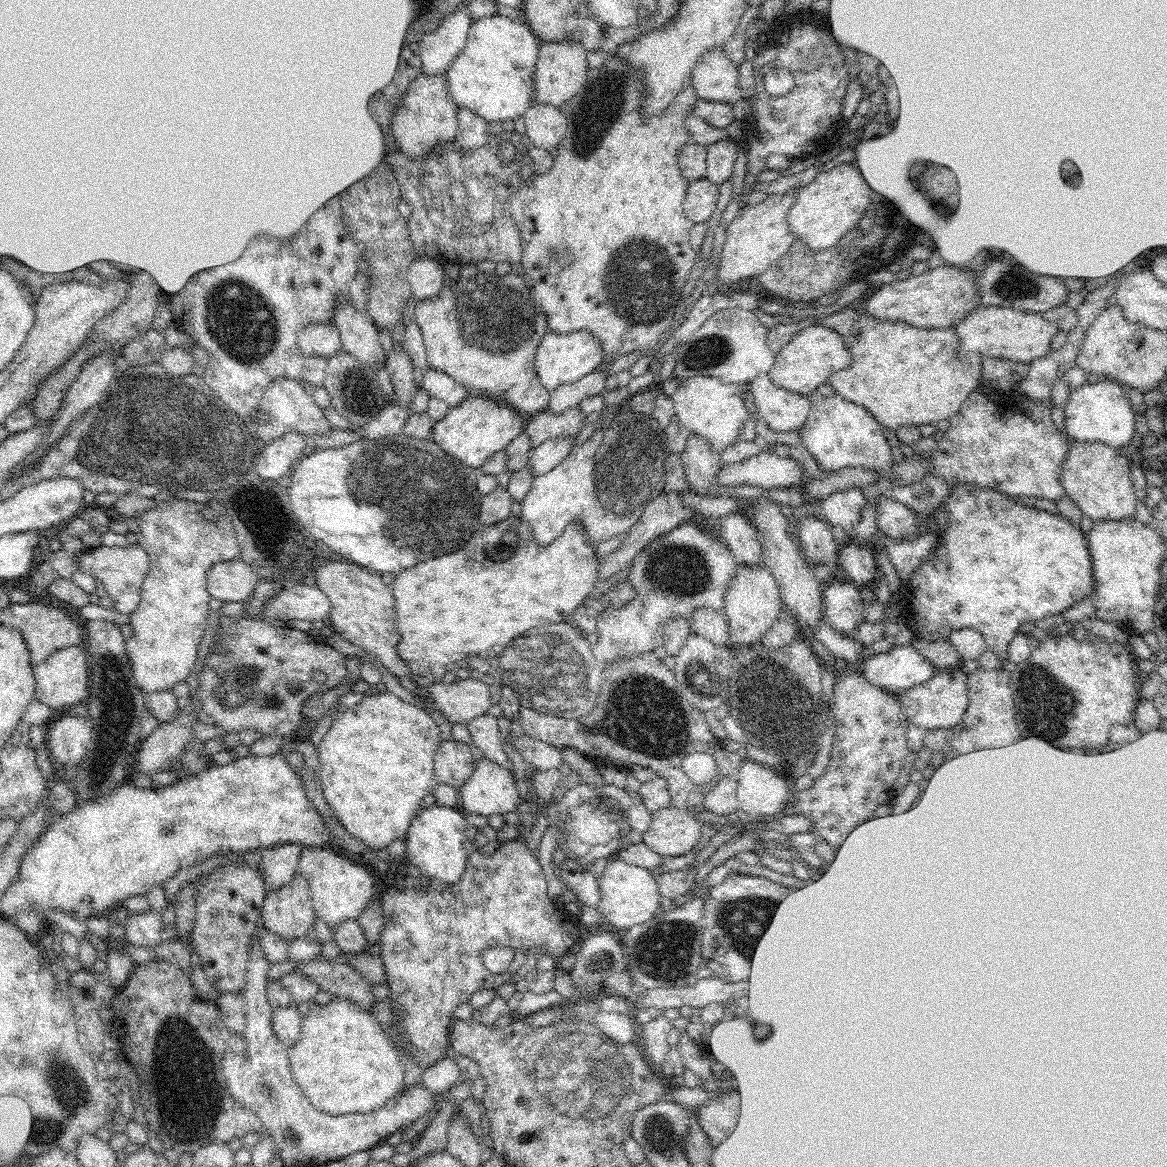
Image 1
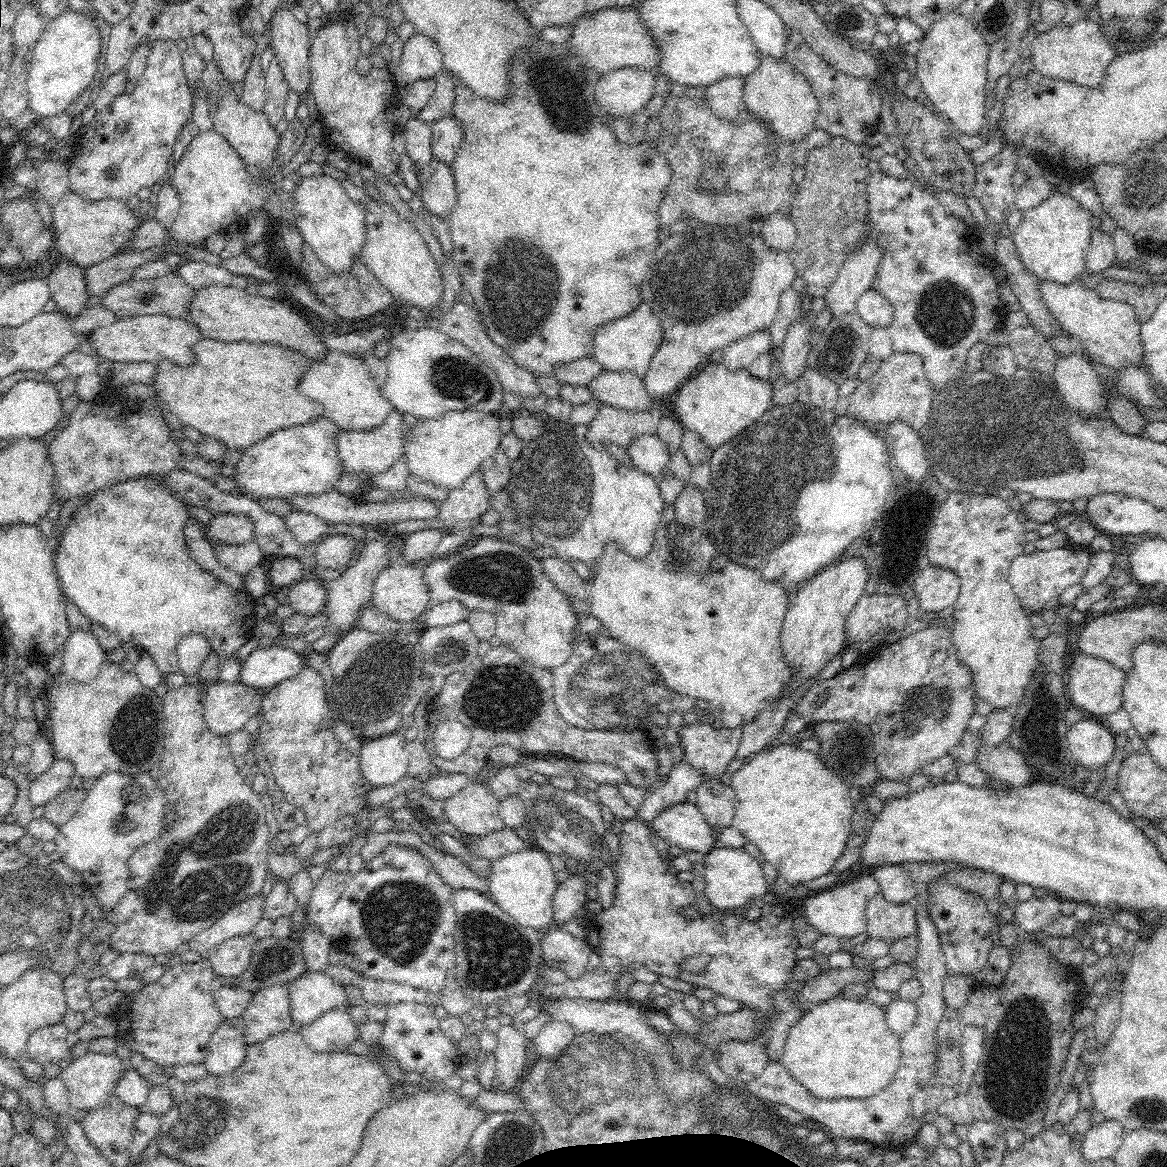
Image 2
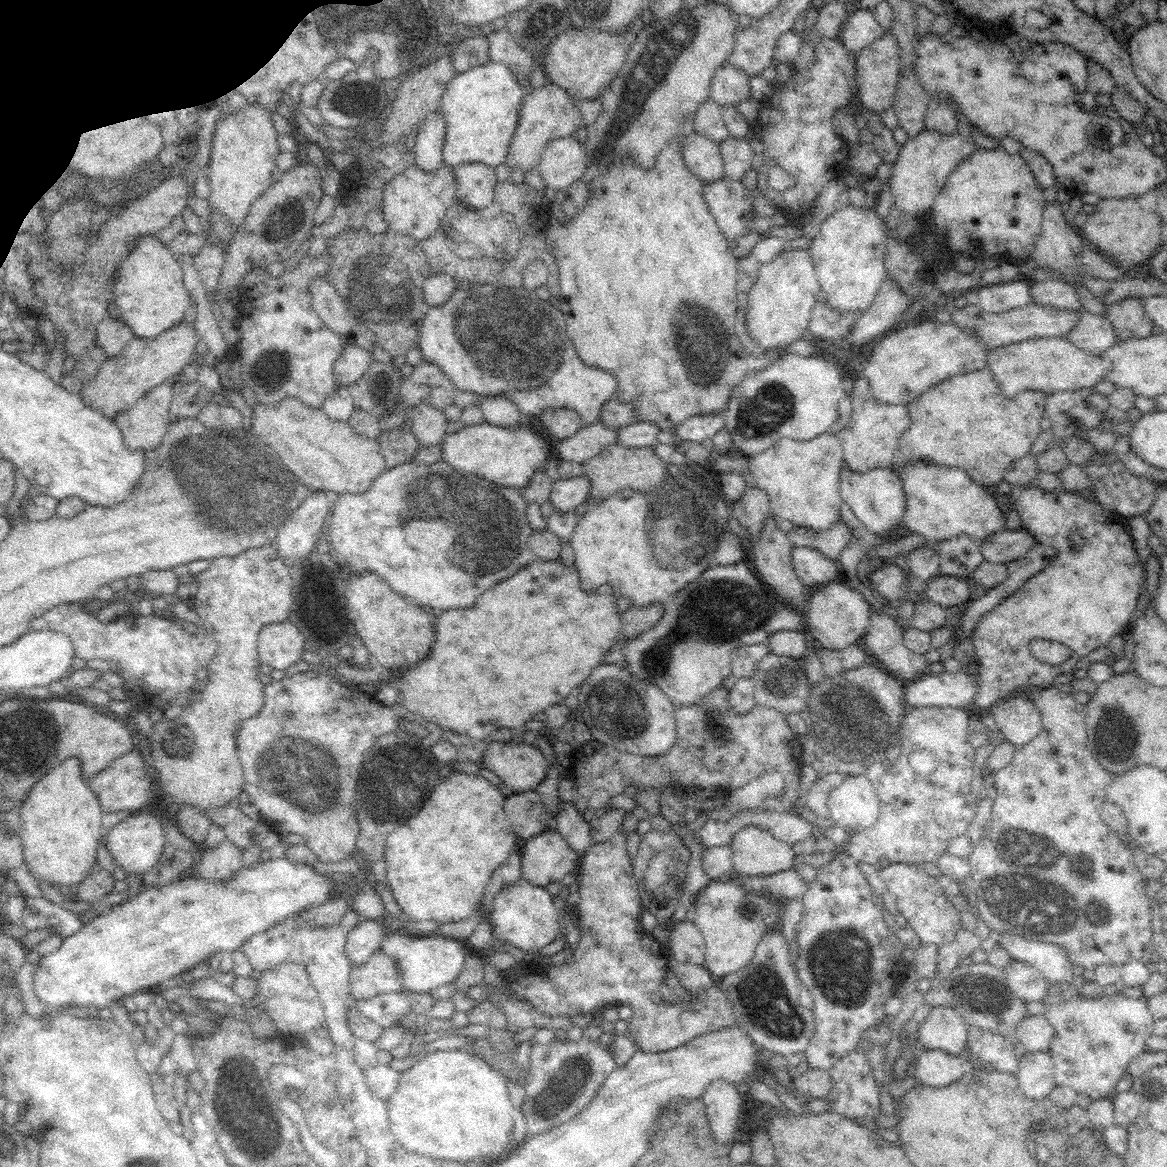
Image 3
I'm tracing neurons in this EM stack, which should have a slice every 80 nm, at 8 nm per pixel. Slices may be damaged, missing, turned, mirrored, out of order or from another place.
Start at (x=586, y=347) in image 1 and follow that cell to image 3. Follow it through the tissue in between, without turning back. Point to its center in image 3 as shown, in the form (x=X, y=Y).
(x=574, y=386)

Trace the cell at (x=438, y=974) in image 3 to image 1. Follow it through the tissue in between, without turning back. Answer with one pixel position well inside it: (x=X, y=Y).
(x=337, y=890)

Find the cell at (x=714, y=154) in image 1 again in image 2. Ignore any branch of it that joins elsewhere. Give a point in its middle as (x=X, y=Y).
(x=416, y=134)

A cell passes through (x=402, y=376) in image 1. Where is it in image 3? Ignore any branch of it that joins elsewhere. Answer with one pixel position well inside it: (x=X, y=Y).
(x=429, y=424)

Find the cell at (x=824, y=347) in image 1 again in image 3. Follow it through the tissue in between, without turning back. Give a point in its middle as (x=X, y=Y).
(x=869, y=442)

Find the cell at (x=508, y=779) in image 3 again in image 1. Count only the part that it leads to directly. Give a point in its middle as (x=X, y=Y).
(x=468, y=698)

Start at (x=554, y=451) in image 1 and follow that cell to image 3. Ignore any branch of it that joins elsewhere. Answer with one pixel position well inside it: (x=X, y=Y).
(x=567, y=495)

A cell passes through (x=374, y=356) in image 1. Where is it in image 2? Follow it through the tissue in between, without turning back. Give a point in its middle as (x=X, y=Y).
(x=858, y=272)

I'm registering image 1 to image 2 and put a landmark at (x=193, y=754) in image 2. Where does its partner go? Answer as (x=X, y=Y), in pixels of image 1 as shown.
(x=985, y=744)

